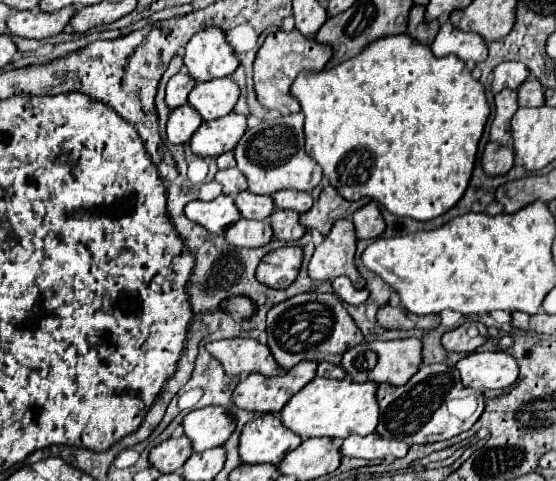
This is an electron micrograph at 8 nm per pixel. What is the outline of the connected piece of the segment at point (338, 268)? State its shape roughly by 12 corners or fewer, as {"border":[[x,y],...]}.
{"border":[[337,220],[309,262],[313,280],[349,276],[355,266],[355,228]]}

